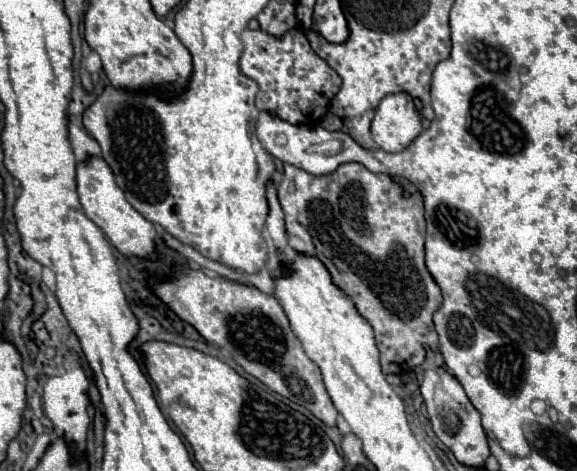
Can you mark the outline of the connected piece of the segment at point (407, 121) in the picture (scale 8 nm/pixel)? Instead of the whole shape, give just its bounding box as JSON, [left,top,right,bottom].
[372,92,422,152]

